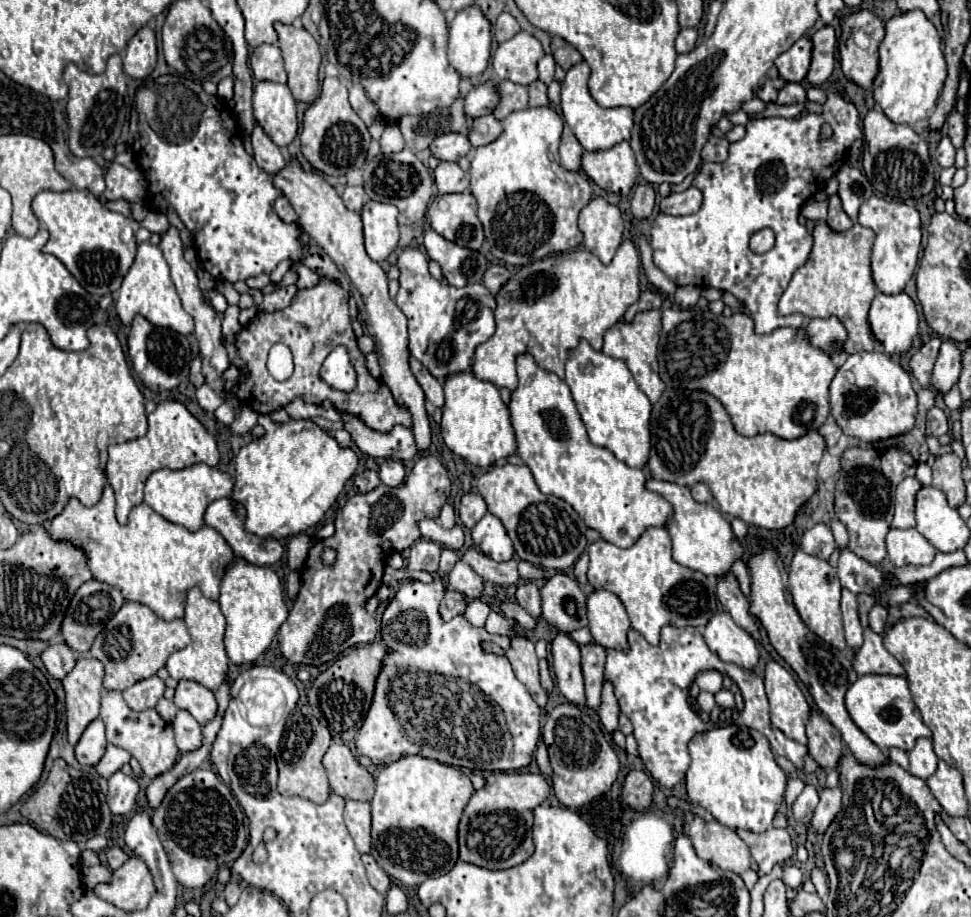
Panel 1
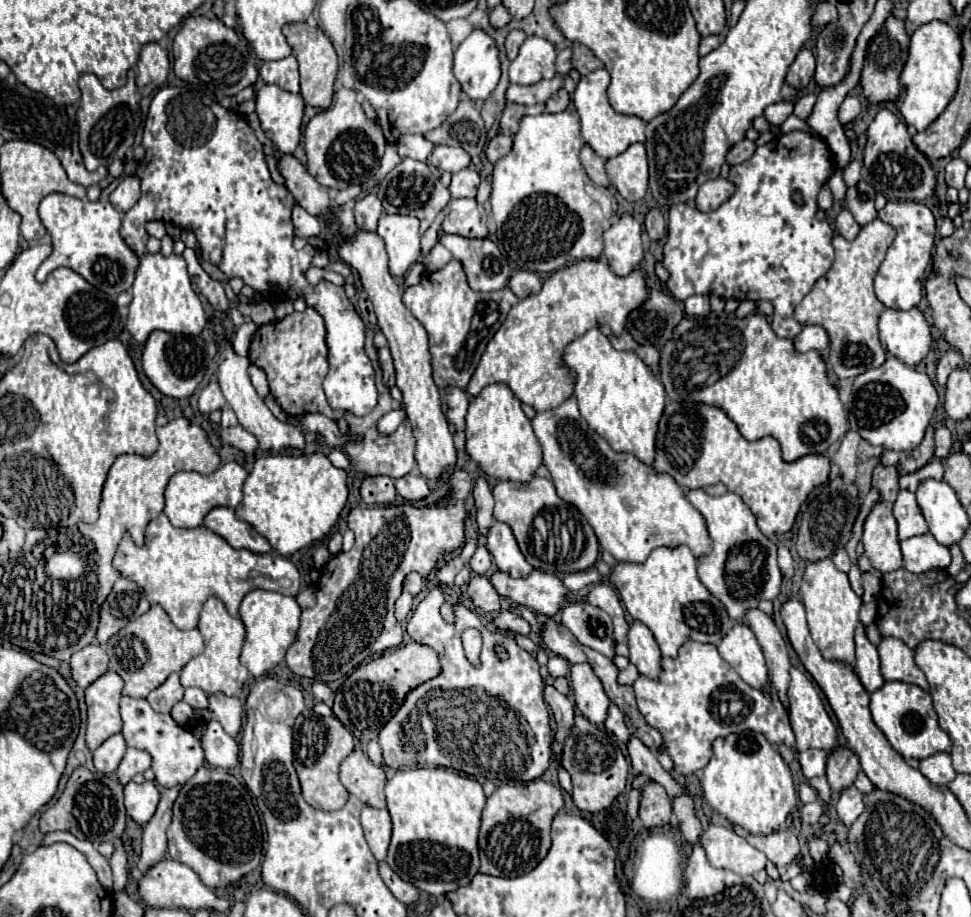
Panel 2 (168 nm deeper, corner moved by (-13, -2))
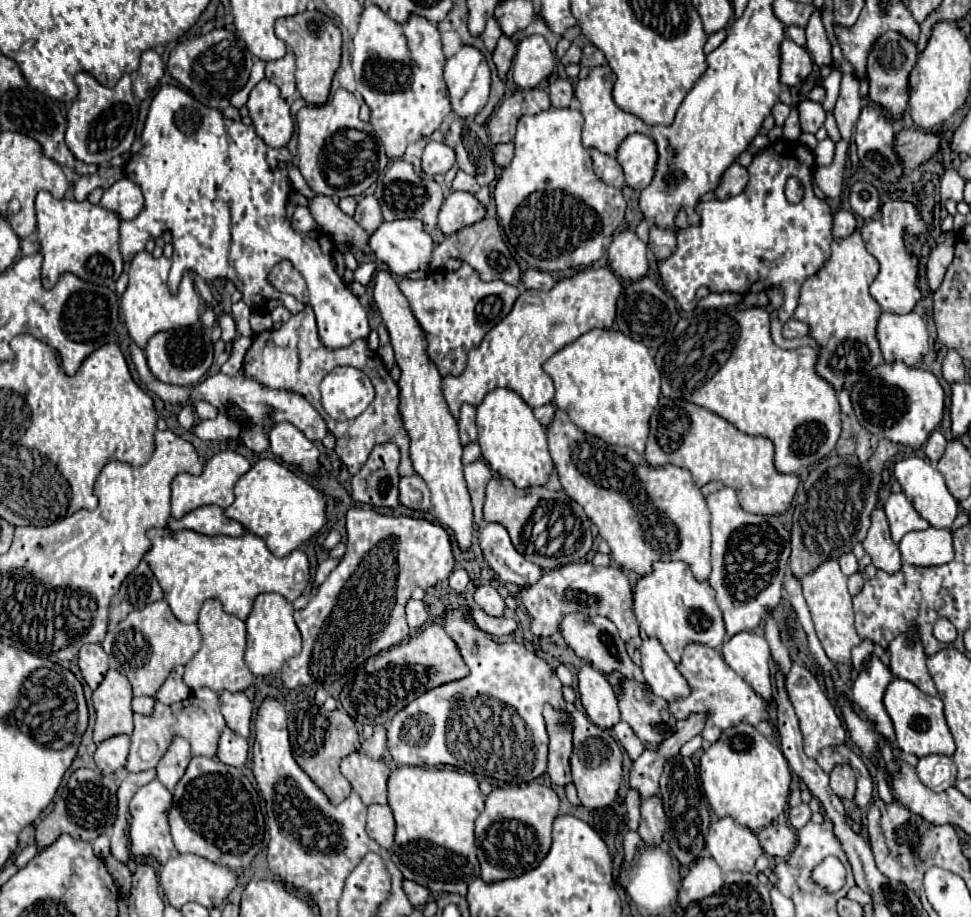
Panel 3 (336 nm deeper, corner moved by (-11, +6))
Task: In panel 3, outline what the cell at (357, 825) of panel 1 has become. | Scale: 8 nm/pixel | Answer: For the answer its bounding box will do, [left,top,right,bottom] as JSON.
[367,805,395,849]

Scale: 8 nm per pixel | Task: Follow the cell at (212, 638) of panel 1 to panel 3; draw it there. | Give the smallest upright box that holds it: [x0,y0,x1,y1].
[185,601,253,691]

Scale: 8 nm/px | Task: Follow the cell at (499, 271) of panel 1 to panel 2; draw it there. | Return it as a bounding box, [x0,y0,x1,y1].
[507,271,541,299]

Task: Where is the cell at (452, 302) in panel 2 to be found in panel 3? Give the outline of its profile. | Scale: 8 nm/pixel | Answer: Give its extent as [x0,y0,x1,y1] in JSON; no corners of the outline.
[399,263,519,377]

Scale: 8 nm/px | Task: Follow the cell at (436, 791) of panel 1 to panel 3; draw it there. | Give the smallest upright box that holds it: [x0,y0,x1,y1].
[389,767,483,893]

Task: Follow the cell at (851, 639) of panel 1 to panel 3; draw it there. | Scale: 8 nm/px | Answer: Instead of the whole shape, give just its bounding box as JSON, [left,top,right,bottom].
[851,657,897,749]

